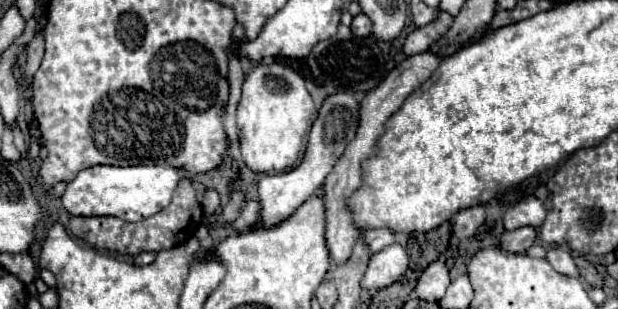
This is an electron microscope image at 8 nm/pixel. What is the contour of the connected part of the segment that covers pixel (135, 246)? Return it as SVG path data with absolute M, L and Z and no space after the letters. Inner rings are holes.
M184 177L184 179L180 179L180 183L172 195L172 203L166 209L158 211L156 215L152 215L140 223L128 223L118 217L72 217L70 231L78 239L84 239L88 245L92 245L96 249L108 249L108 251L116 251L122 255L138 255L142 251L158 253L162 249L172 249L180 243L186 243L196 233L196 227L202 217L204 217L204 211L196 199L196 191L194 191L190 179Z

